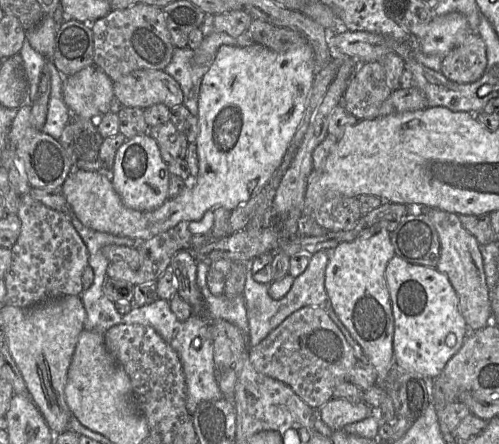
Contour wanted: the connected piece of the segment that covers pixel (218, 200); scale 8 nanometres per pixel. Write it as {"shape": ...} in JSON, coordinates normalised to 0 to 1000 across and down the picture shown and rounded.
{"shape":[[[619,95],[571,117],[553,117],[519,97],[491,106],[443,104],[429,140],[409,167],[401,196],[395,259],[399,302],[393,315],[399,356],[395,396],[373,410],[371,426],[353,446],[335,448],[307,475],[285,477],[246,459],[214,390],[148,381],[124,419],[142,484],[184,518],[285,545],[363,500],[399,498],[413,475],[427,468],[447,466],[465,475],[497,455],[561,376],[607,270],[633,162],[631,122]]]}

